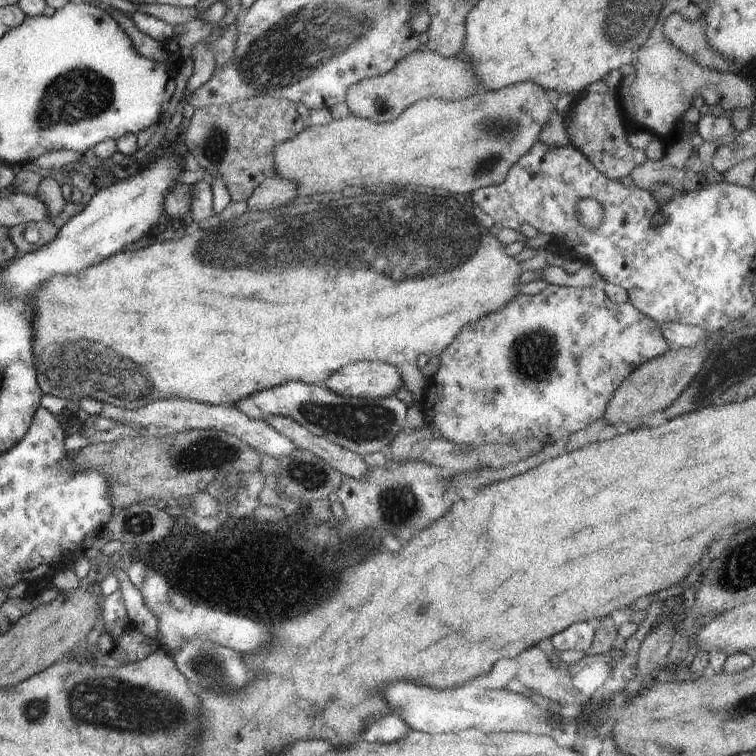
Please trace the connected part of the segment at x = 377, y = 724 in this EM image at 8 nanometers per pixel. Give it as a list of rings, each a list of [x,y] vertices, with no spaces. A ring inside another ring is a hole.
[[[389,713],[382,717],[371,717],[360,736],[361,741],[368,743],[391,744],[403,740],[411,730],[402,718]]]

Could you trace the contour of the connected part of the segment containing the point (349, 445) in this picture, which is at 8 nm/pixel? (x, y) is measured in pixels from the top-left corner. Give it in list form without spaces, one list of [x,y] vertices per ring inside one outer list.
[[[291,381],[262,390],[234,406],[250,419],[258,421],[264,421],[265,416],[271,415],[289,417],[308,433],[328,440],[339,448],[349,449],[362,458],[367,454],[380,452],[381,448],[392,443],[404,429],[409,409],[395,394],[378,399],[338,397],[324,386],[301,381]]]

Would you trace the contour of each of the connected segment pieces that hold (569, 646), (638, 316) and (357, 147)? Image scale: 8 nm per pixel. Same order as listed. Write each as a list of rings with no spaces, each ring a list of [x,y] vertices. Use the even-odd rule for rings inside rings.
[[[588,621],[572,624],[563,632],[552,636],[546,644],[557,653],[563,651],[579,651],[585,653],[594,643],[596,632]]]
[[[548,285],[540,294],[518,295],[503,310],[484,316],[480,321],[467,325],[453,341],[452,344],[440,354],[440,368],[432,378],[426,377],[423,399],[420,405],[424,408],[425,418],[431,427],[440,430],[444,440],[450,443],[470,447],[484,447],[485,445],[507,445],[508,447],[518,446],[524,439],[536,438],[544,447],[564,438],[570,437],[573,433],[587,428],[595,421],[601,420],[605,414],[605,406],[612,399],[613,393],[620,387],[620,384],[628,378],[632,369],[640,367],[647,361],[666,355],[672,346],[665,340],[659,329],[659,324],[647,318],[629,303],[612,303],[608,296],[599,287],[562,287],[559,285]]]
[[[529,81],[494,91],[480,89],[458,101],[419,100],[390,123],[371,122],[350,114],[344,119],[333,119],[325,126],[305,128],[300,135],[280,144],[273,151],[276,177],[295,181],[299,185],[299,196],[343,192],[350,186],[379,194],[413,184],[442,188],[452,194],[468,194],[484,186],[503,184],[510,168],[539,142],[540,132],[551,122],[556,110],[551,93]]]

